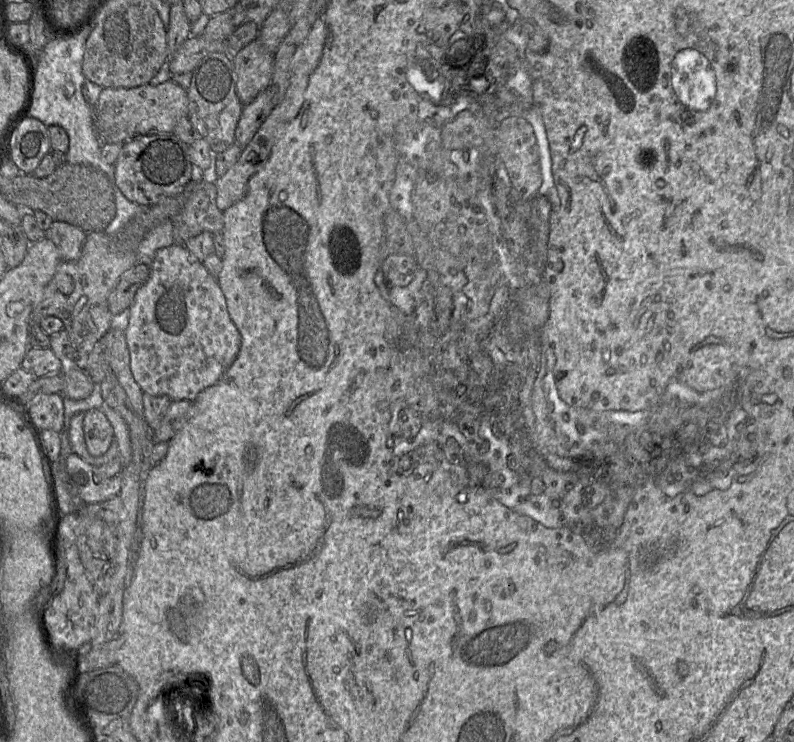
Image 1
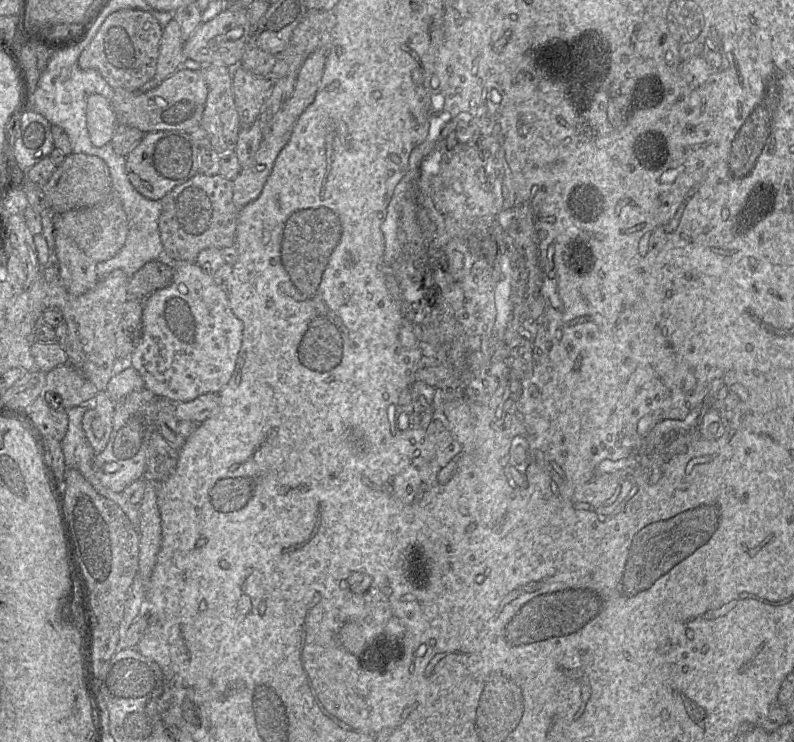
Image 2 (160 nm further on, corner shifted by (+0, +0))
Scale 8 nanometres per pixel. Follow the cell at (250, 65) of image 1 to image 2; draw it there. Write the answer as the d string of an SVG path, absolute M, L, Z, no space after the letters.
M241 65L232 71L232 92L239 115L240 129L258 120L263 105L272 89L273 80L259 77Z

